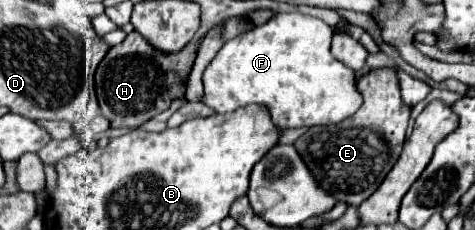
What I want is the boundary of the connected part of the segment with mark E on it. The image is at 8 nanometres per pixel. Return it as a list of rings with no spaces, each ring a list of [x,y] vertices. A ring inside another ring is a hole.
[[[380,67],[360,75],[358,89],[364,97],[364,105],[346,121],[324,127],[310,127],[294,147],[306,161],[316,181],[332,191],[338,201],[358,207],[366,201],[384,181],[402,153],[406,127],[412,105],[406,105],[400,95],[396,69]]]

